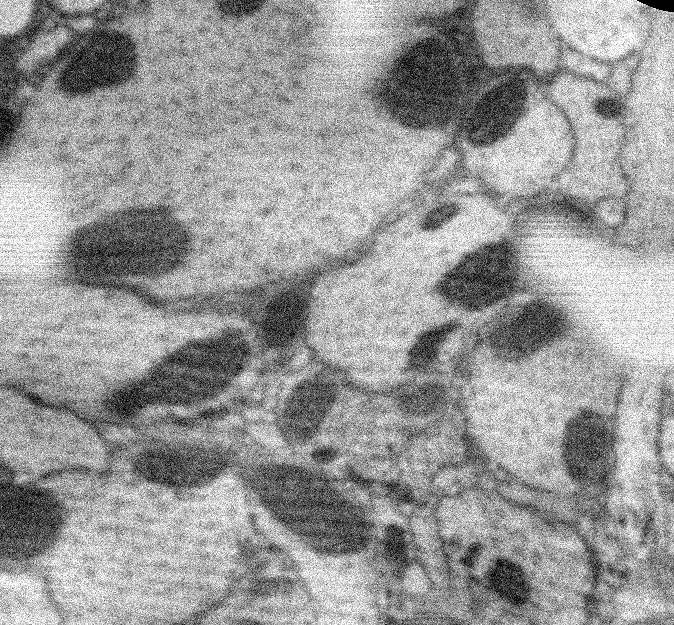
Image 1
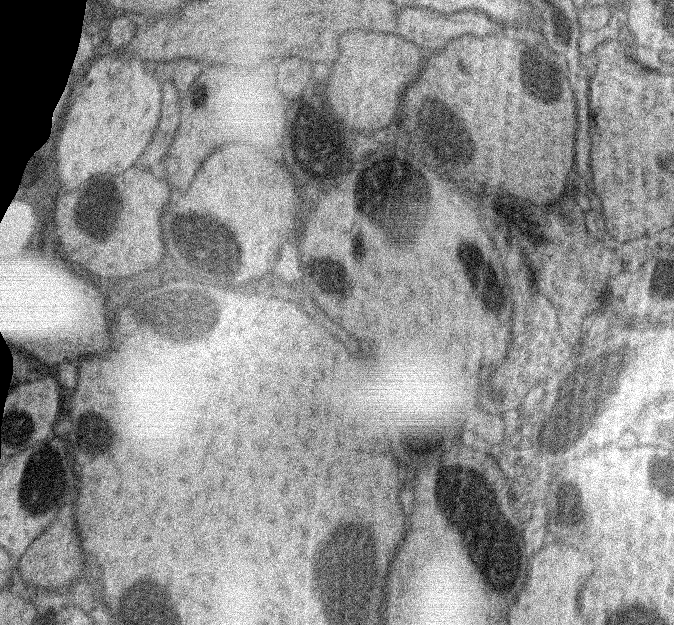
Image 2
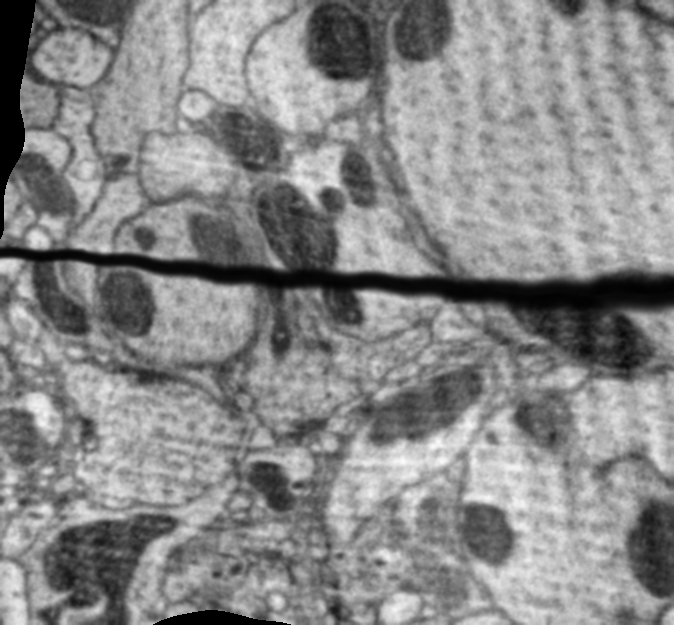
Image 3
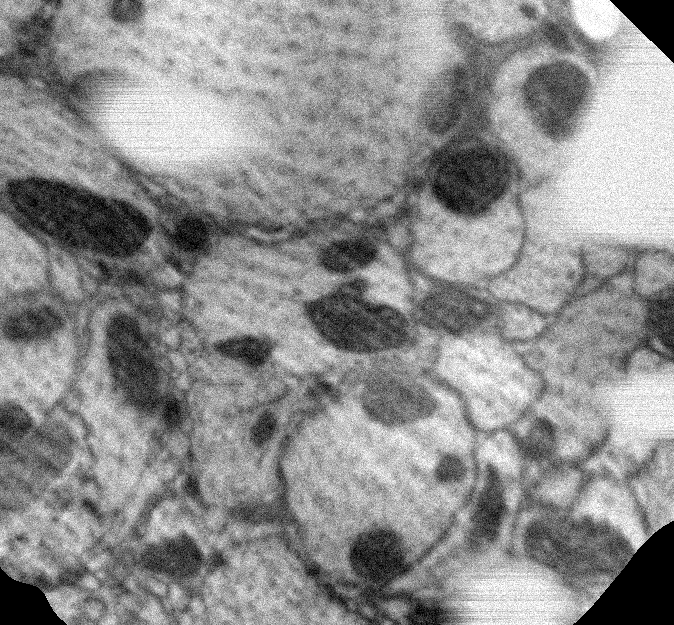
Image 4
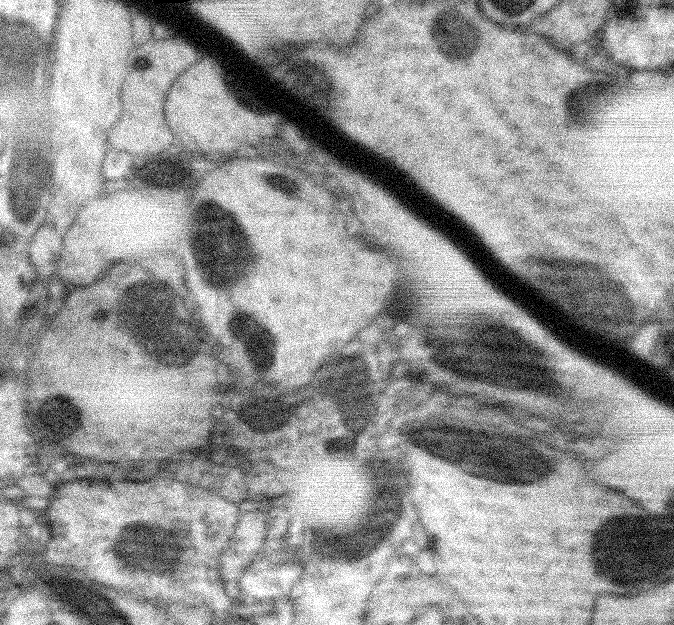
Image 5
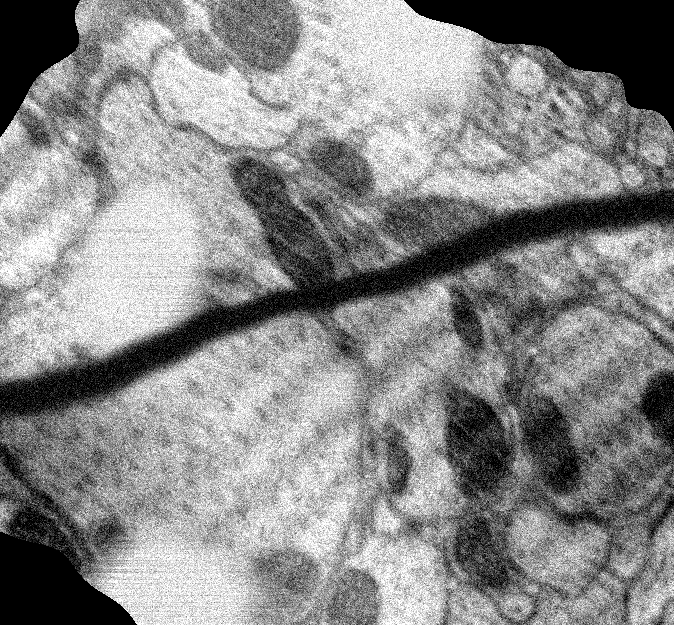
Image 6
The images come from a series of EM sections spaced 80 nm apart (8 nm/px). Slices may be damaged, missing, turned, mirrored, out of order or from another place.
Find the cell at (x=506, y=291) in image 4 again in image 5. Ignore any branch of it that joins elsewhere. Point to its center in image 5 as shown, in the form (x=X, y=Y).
(x=141, y=129)

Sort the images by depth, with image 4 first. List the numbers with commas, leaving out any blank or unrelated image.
4, 3, 2, 6, 1, 5

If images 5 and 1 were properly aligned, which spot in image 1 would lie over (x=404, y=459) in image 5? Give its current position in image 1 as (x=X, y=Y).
(x=256, y=478)

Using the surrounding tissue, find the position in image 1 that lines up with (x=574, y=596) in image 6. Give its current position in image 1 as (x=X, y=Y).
(x=634, y=252)

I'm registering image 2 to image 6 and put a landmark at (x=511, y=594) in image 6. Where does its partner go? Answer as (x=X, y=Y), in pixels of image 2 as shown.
(x=300, y=83)

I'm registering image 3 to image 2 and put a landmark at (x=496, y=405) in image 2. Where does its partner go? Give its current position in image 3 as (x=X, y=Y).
(x=427, y=330)

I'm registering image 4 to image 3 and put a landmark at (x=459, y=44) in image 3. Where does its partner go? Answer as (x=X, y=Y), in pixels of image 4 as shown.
(x=414, y=76)

